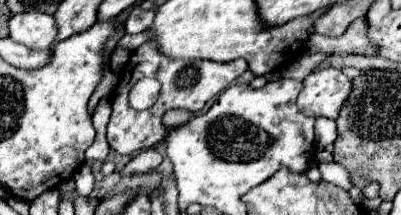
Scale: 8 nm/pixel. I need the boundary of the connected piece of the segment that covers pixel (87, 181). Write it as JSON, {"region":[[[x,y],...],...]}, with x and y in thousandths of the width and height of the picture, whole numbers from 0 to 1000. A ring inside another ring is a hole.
{"region":[[[207,767],[192,805],[187,805],[187,888],[192,907],[207,907],[217,916],[222,888],[232,879],[232,805],[227,805],[227,777],[222,767]]]}

